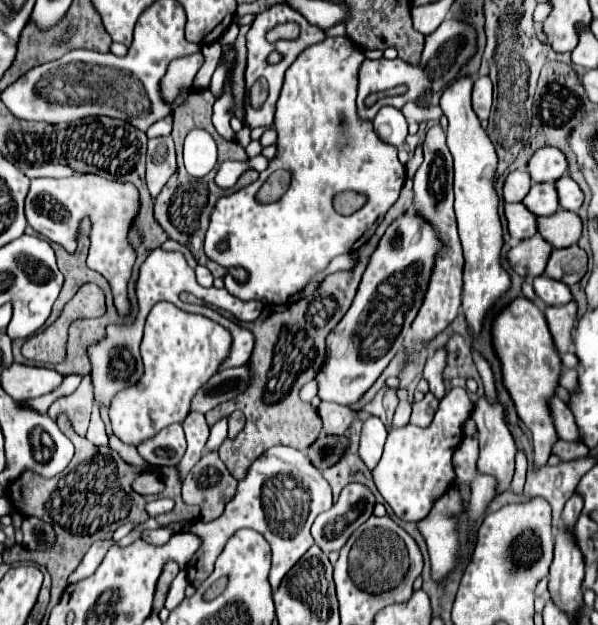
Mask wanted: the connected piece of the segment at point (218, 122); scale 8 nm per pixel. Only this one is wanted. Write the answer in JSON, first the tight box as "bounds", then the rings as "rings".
{"bounds":[213,91,235,139],"rings":[[[225,91],[213,105],[213,127],[217,129],[217,133],[225,139],[235,139],[233,129],[229,127],[229,117],[233,115],[231,111],[231,93]]]}

